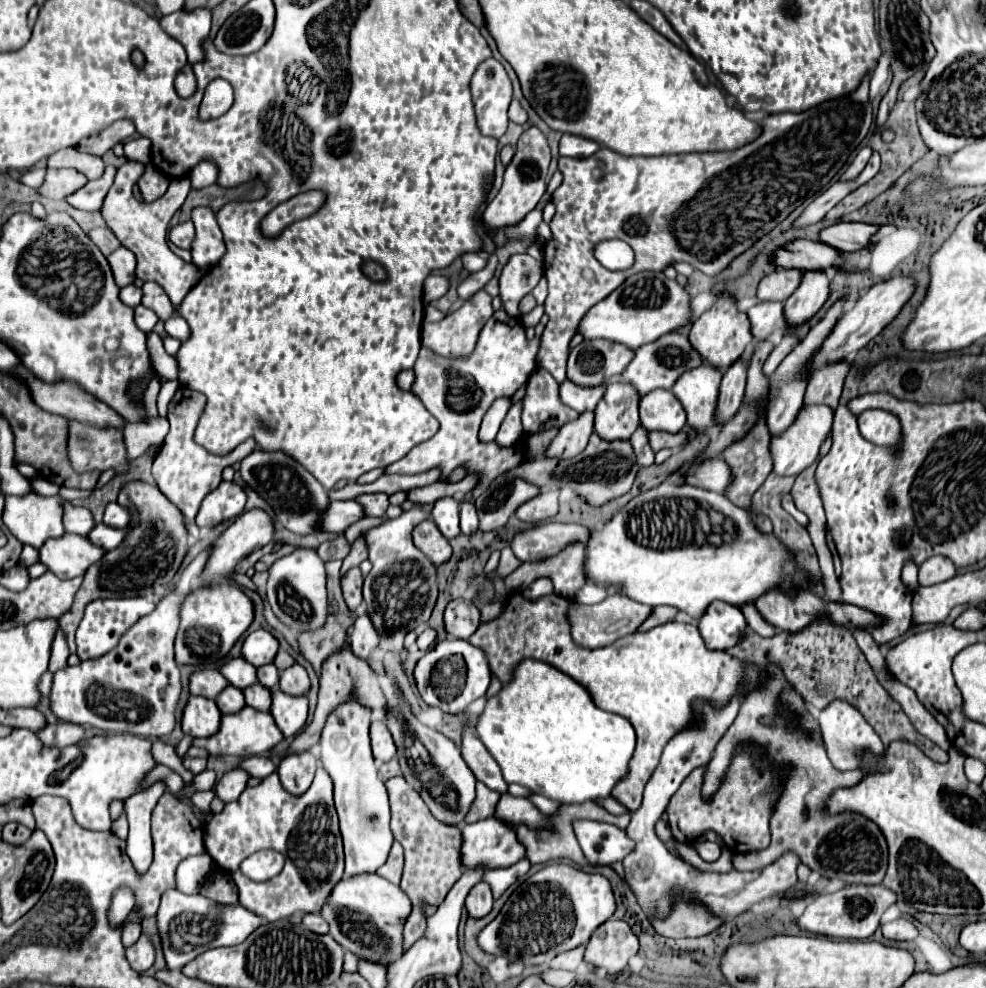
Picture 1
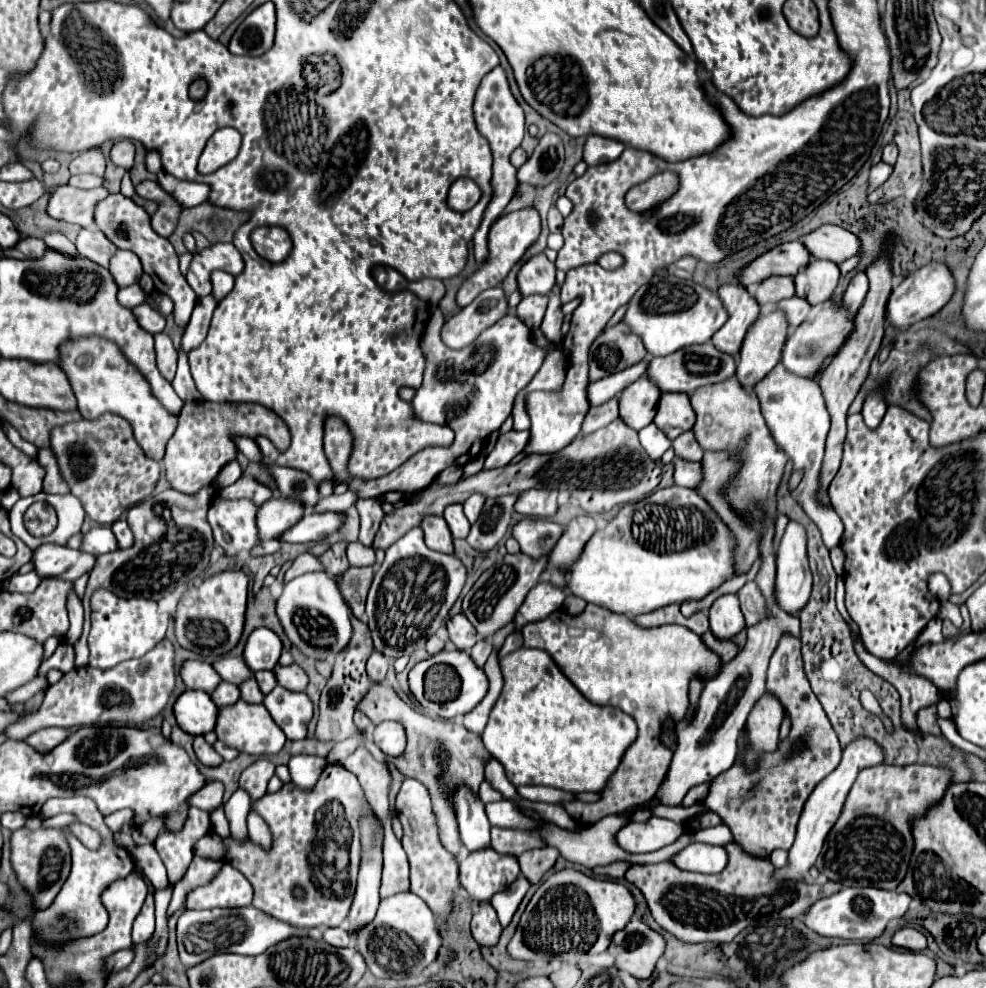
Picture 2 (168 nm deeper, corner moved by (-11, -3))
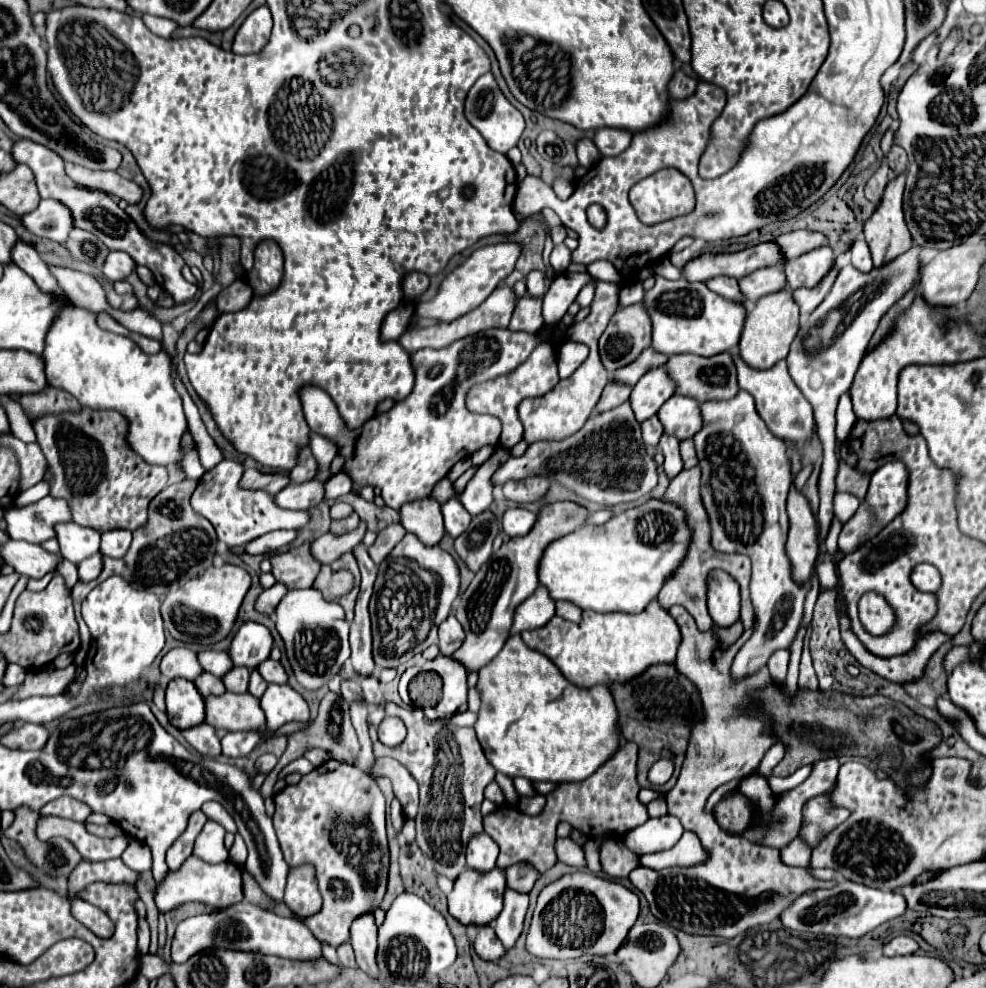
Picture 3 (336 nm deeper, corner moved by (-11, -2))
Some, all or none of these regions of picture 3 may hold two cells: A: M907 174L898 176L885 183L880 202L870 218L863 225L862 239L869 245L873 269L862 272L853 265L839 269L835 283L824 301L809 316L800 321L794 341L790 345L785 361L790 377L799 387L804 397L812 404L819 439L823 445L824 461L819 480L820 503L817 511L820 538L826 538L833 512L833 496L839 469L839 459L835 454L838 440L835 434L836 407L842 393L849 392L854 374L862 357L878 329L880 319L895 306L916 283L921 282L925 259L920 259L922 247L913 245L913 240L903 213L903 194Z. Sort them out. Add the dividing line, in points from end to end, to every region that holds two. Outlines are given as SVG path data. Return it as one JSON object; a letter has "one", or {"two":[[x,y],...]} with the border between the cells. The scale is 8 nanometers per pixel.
{"A":{"two":[[913,245],[882,265],[873,267]]}}

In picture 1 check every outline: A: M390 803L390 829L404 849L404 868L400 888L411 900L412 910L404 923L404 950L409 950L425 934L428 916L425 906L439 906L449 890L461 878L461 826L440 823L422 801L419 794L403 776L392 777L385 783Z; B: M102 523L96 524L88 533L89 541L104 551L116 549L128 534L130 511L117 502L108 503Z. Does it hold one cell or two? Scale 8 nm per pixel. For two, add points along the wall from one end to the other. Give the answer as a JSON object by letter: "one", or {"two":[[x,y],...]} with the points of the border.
{"A":"one","B":{"two":[[102,523],[116,528],[127,528]]}}

